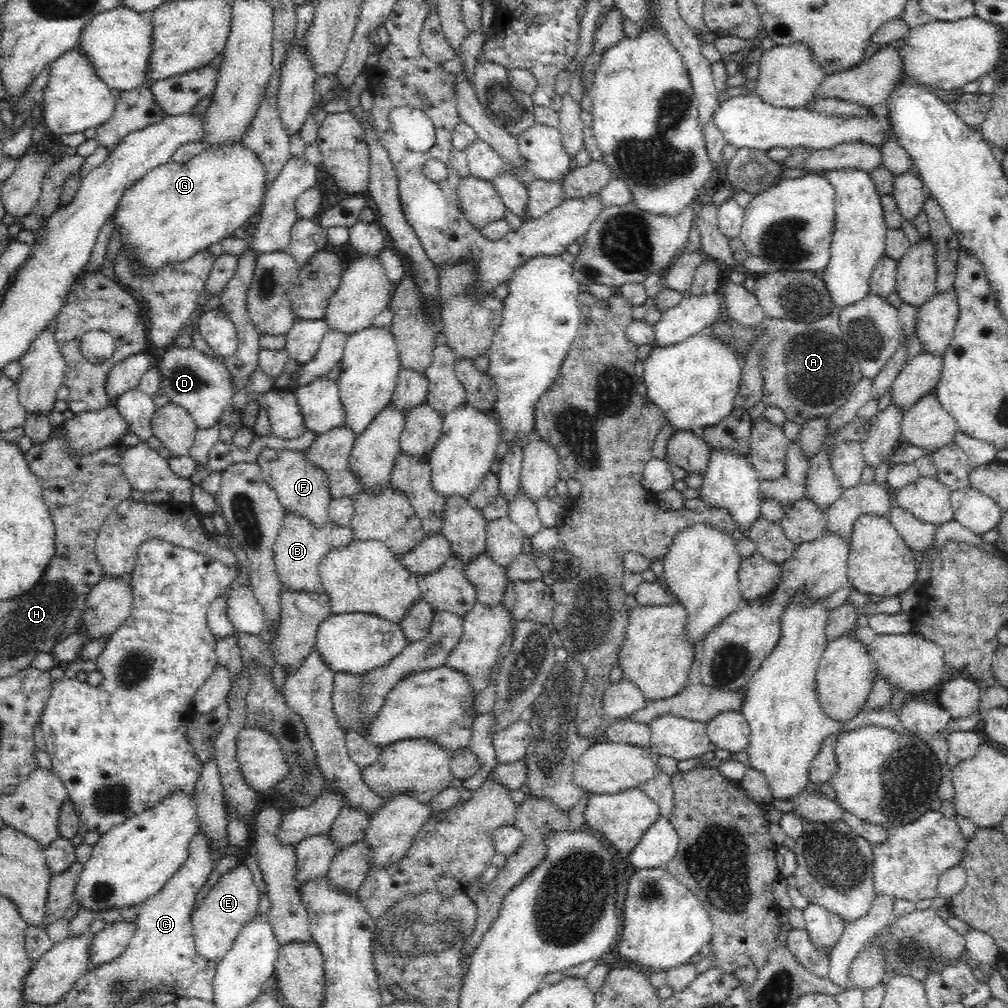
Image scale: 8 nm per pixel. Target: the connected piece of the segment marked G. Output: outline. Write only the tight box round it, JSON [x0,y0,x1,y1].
[116,142,267,272]

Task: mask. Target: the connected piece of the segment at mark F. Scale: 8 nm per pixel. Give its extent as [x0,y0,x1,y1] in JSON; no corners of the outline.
[256,446,333,528]

